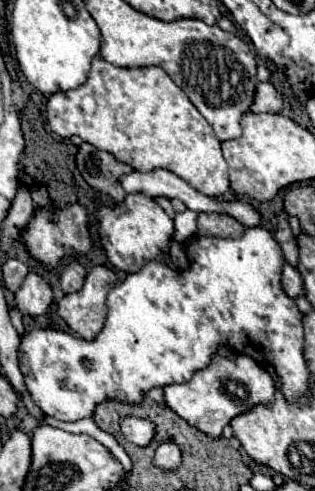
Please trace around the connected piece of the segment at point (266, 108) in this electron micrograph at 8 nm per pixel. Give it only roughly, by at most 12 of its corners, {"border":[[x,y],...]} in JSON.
{"border":[[260,82],[252,112],[278,114],[282,92],[272,82]]}

